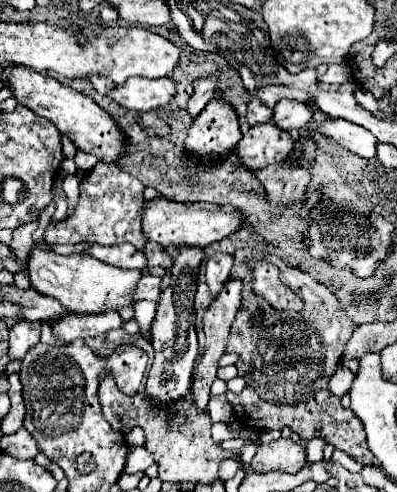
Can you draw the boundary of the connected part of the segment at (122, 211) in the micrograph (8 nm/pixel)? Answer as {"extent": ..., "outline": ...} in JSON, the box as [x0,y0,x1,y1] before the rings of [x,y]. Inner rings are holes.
{"extent":[45,161,147,249],"outline":[[[99,161],[87,172],[85,181],[80,186],[79,201],[73,215],[65,217],[61,223],[49,227],[45,231],[45,241],[49,245],[59,243],[99,243],[99,245],[119,245],[131,243],[137,249],[143,249],[147,239],[141,235],[141,207],[145,207],[143,197],[145,185],[121,171],[114,164]]]}

